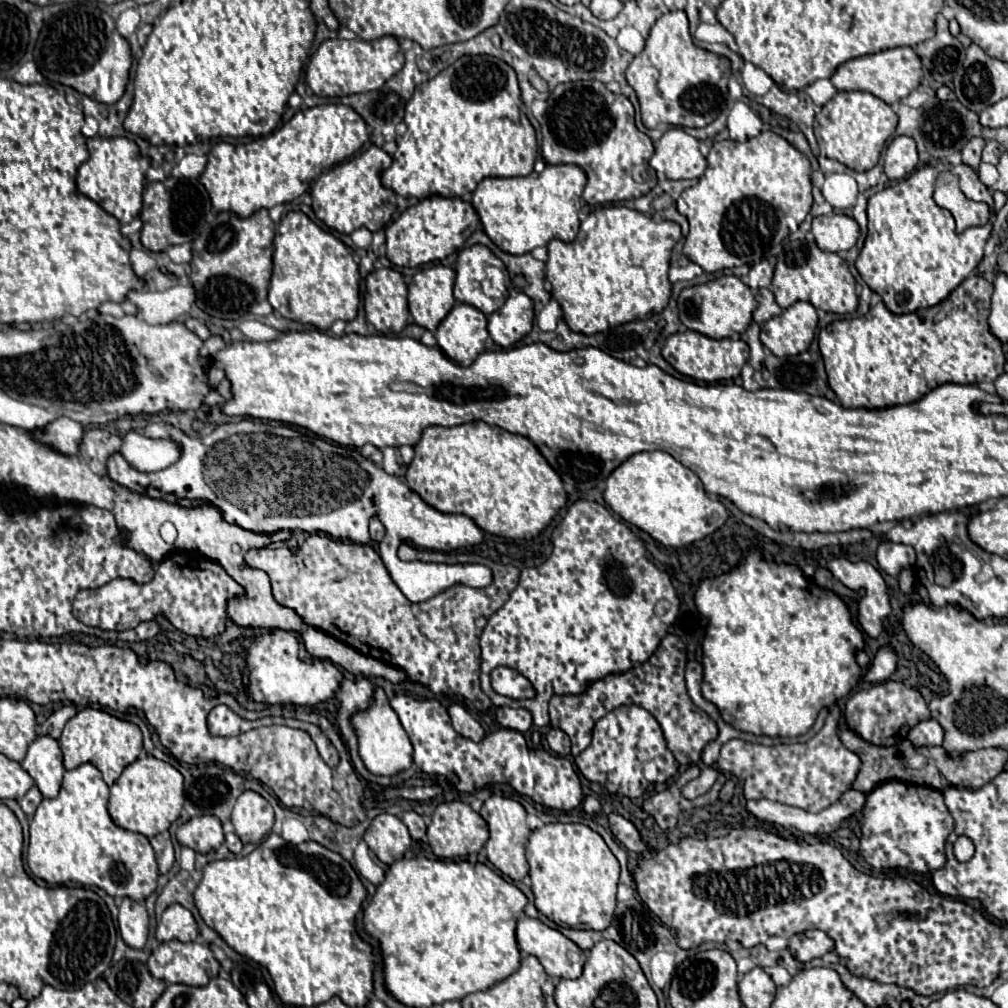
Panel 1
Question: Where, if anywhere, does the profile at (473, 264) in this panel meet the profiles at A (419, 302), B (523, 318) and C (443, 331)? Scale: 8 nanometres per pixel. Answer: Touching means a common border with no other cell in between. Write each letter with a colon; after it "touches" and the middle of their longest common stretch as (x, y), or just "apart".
A: touches (453, 284)
B: touches (498, 308)
C: touches (473, 306)

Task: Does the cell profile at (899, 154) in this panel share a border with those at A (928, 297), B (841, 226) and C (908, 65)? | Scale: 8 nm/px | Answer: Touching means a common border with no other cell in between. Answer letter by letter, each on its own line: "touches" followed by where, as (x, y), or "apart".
A: touches (903, 177)
B: apart
C: apart

